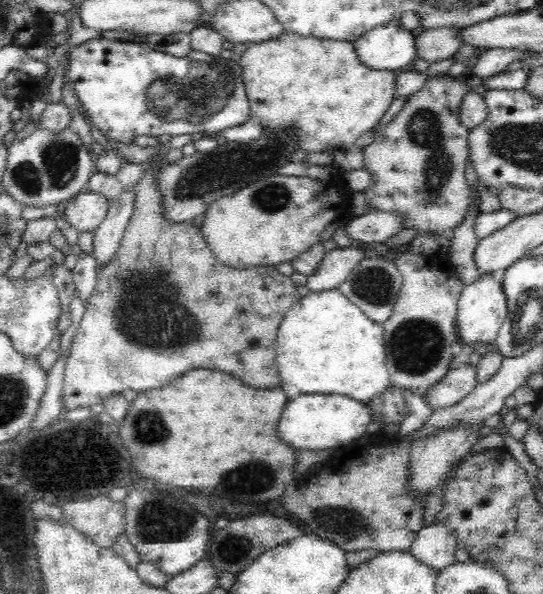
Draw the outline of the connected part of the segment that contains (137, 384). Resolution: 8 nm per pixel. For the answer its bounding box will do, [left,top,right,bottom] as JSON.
[63,168,297,413]

